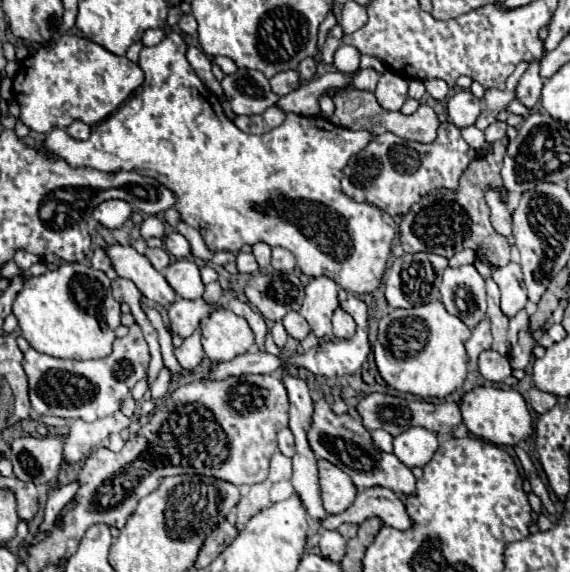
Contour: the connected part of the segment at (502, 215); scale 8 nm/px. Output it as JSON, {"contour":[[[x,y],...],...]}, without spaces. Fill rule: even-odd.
{"contour":[[[487,191],[487,203],[491,207],[491,223],[493,227],[505,235],[509,239],[509,243],[513,243],[515,239],[511,239],[511,211],[507,207],[505,201],[501,201],[501,193],[499,191]]]}

